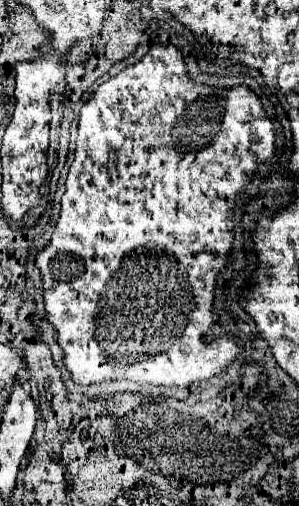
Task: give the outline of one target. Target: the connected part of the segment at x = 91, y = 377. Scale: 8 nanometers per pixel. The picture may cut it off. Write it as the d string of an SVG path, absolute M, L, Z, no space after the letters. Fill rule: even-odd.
M151 45L149 53L139 63L123 69L119 75L99 85L95 95L81 107L77 149L73 165L69 169L67 191L61 201L61 215L57 229L53 233L49 247L43 249L35 259L35 265L39 267L43 277L47 321L59 333L59 345L65 351L65 365L71 371L75 383L91 385L109 379L129 379L141 385L189 387L195 381L221 375L225 367L231 361L235 361L235 357L241 353L241 347L237 345L235 339L221 337L217 341L205 343L207 329L215 325L215 315L211 311L213 289L217 273L227 263L227 255L233 245L231 209L237 199L237 193L251 181L253 169L257 169L257 165L267 157L271 157L273 153L275 153L275 127L273 121L267 117L257 95L245 85L235 89L221 89L193 83L185 71L183 55L175 45Z

